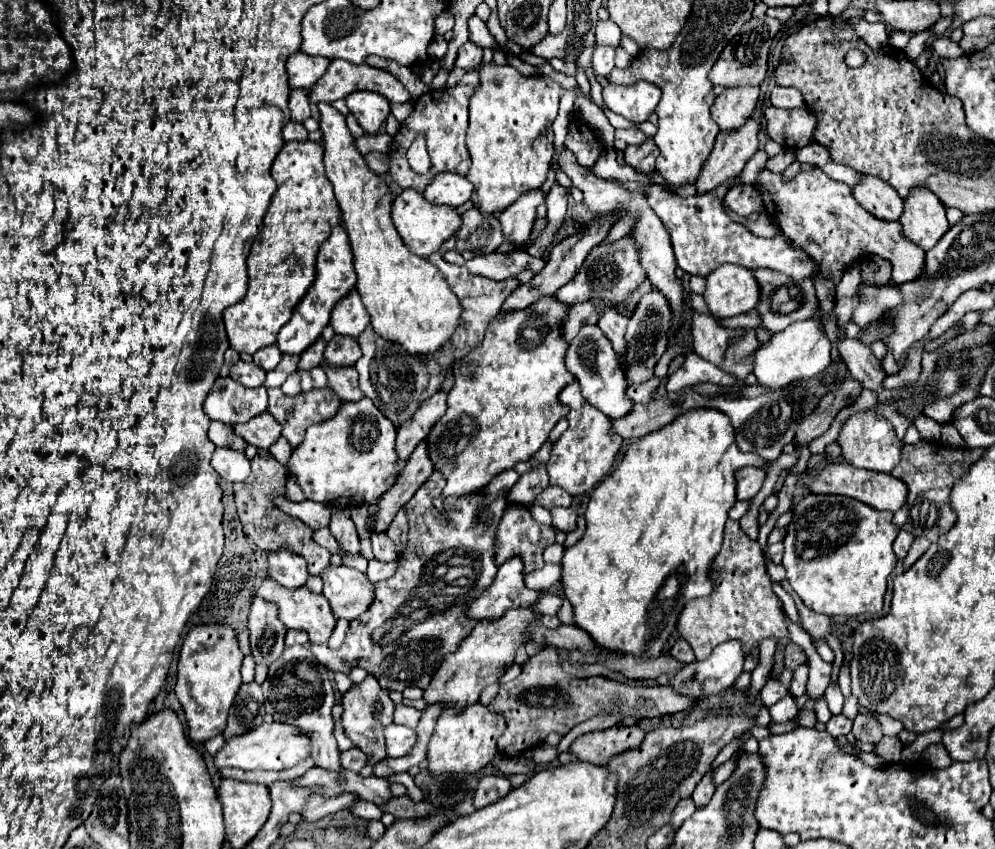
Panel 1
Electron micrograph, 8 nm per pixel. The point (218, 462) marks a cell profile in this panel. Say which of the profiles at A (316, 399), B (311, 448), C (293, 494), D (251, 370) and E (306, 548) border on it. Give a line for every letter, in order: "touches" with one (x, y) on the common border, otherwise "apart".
A: apart
B: apart
C: apart
D: apart
E: touches (247, 476)

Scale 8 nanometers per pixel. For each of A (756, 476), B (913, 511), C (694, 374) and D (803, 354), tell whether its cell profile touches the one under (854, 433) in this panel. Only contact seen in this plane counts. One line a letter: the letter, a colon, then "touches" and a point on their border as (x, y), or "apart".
A: apart
B: touches (899, 460)
C: apart
D: apart

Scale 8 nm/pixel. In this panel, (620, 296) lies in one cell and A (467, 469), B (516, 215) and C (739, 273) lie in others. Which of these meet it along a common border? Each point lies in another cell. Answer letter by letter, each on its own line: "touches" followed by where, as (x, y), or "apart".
A: touches (561, 300)
B: apart
C: apart

